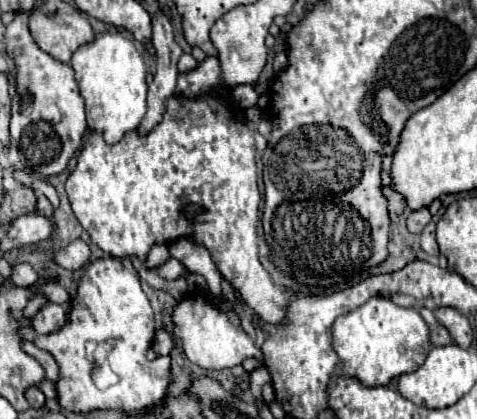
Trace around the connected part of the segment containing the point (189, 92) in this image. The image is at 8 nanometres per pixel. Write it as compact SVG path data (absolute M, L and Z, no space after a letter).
M205 57L205 61L197 63L195 69L181 73L177 79L177 95L181 97L197 97L199 93L207 93L219 83L219 61L217 57Z

